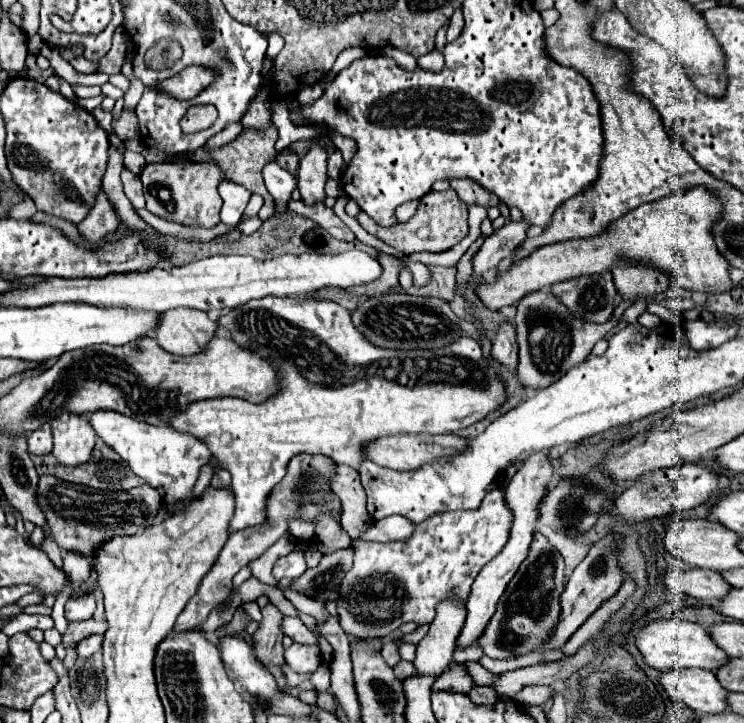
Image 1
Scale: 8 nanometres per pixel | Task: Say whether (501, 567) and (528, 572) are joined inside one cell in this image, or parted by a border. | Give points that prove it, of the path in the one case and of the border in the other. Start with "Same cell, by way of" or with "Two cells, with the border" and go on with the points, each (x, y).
Two cells, with the border (490, 621), (510, 580), (514, 578), (518, 568), (528, 557), (534, 534), (537, 531)

